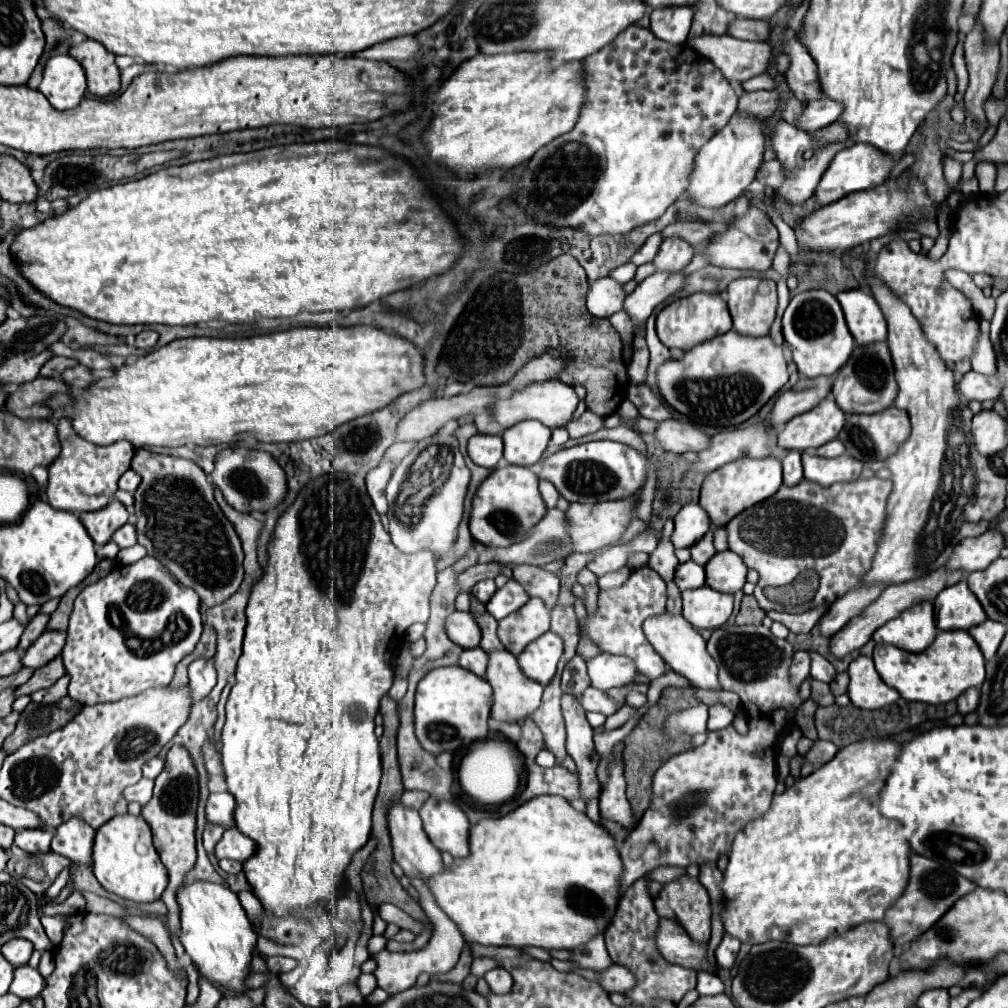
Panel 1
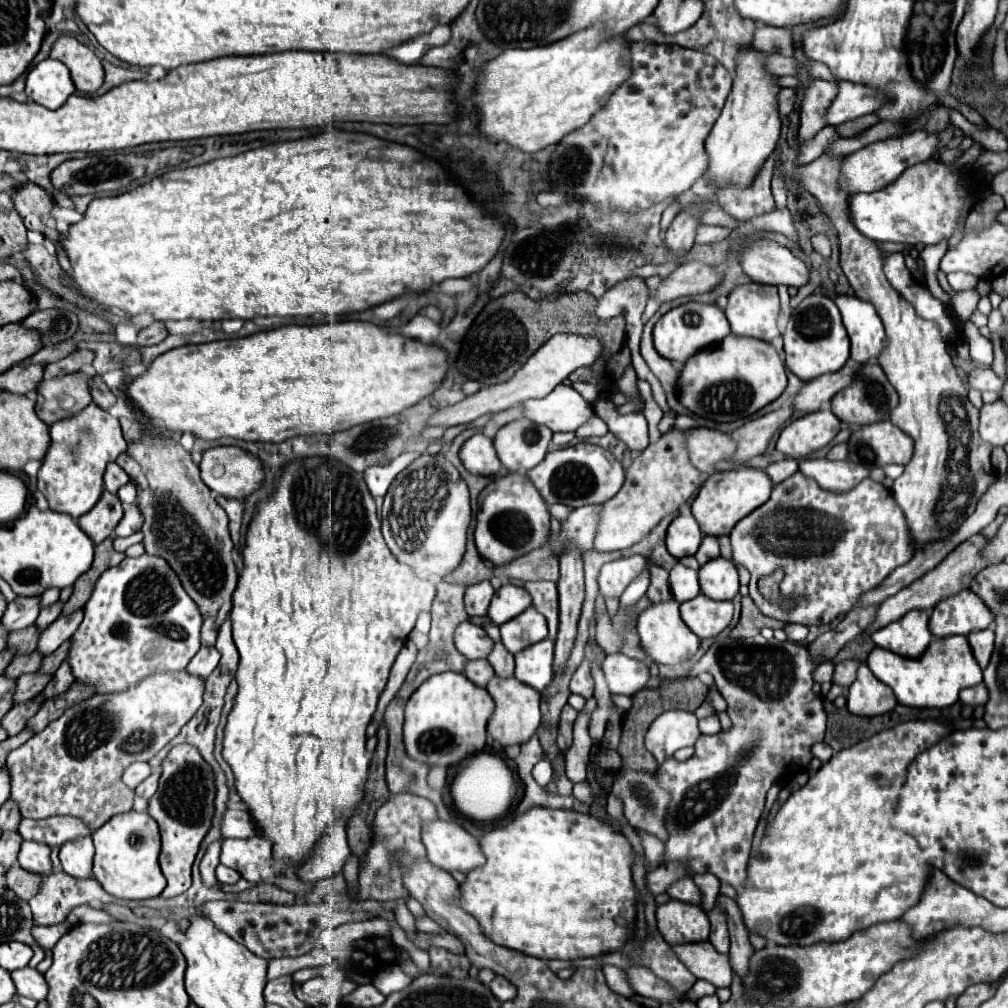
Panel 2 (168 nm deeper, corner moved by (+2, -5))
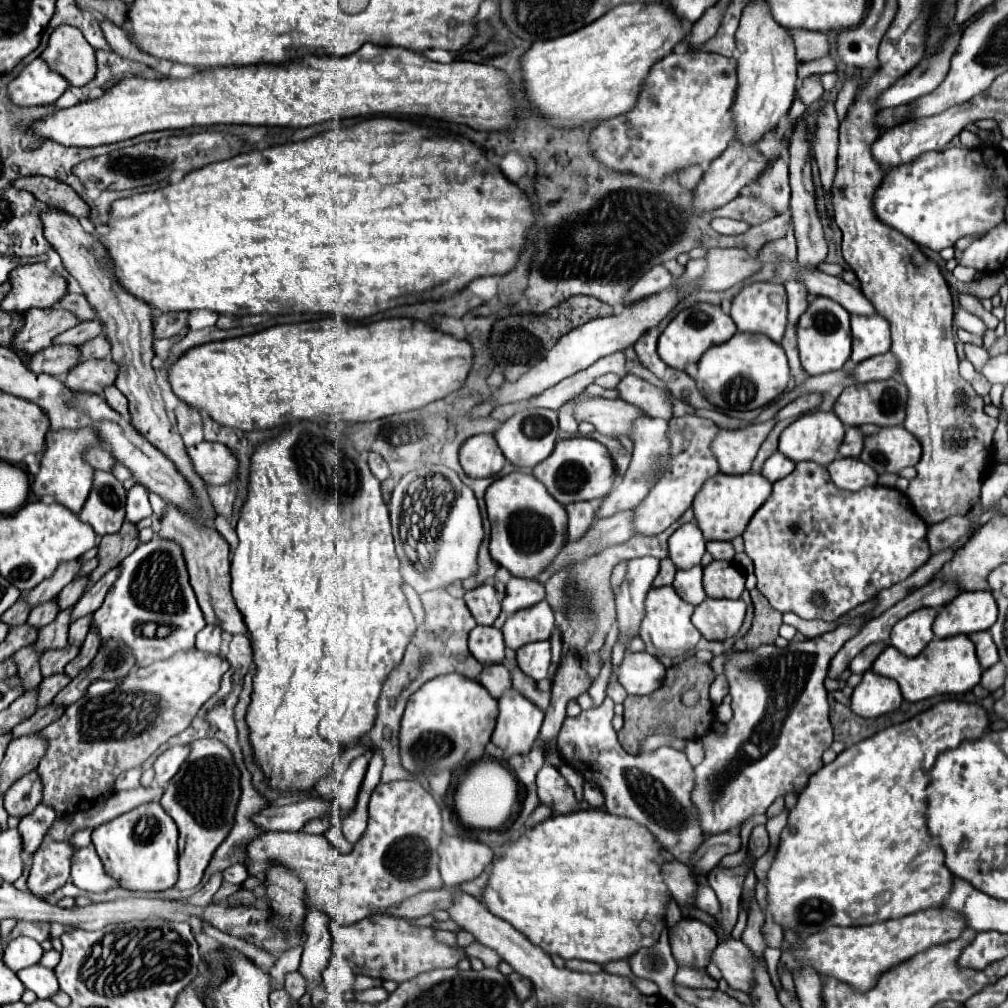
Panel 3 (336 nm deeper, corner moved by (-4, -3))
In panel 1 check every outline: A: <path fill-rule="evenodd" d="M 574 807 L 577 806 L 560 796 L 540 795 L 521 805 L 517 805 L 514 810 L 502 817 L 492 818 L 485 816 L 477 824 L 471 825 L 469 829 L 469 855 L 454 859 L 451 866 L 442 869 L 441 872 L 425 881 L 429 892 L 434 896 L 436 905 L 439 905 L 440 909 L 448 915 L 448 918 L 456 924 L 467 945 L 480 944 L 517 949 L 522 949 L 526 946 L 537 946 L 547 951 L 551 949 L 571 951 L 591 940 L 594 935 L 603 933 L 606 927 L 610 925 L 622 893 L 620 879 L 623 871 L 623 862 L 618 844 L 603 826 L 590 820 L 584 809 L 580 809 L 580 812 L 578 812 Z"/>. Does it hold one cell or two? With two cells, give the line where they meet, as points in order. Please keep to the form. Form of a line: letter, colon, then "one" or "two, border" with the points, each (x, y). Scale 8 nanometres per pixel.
A: one

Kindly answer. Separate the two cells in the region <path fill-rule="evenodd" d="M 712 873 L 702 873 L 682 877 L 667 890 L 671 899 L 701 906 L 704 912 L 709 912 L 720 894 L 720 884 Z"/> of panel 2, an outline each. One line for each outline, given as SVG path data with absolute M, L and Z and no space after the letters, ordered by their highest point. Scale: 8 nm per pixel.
M702 873L690 876L692 876L694 883L696 883L696 886L698 886L703 893L703 905L701 905L701 909L704 910L704 912L709 912L719 897L721 882L715 875L712 875L712 873Z
M692 876L682 877L678 881L673 882L673 885L667 890L671 899L689 903L692 905L703 905L703 893L696 886Z

